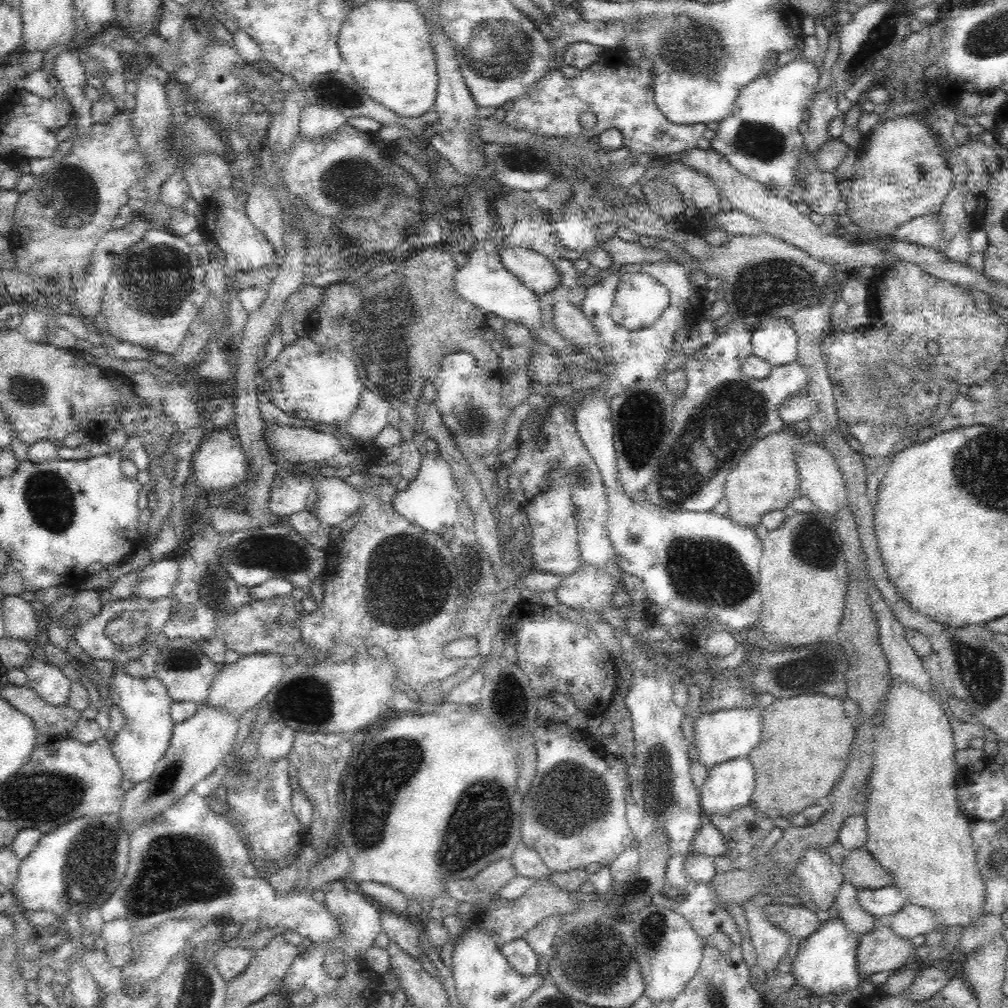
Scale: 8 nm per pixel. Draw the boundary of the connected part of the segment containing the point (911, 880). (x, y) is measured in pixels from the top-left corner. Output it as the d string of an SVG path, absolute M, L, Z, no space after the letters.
M892 680L892 686L888 690L888 698L886 704L879 713L883 718L878 720L878 723L873 727L876 731L874 738L874 766L867 780L866 789L868 789L868 802L866 802L867 810L863 813L867 823L867 842L865 848L872 854L872 857L880 864L881 868L886 869L893 878L893 886L896 886L900 893L904 895L906 903L915 905L917 908L926 908L932 911L935 923L938 926L970 926L970 924L978 924L985 914L986 884L980 868L977 864L977 853L973 845L971 829L968 828L968 820L960 814L959 797L957 796L958 787L956 786L956 775L960 769L955 761L955 752L957 748L952 738L952 729L948 723L946 713L940 707L940 701L932 698L927 692L918 690L918 687L913 682L904 682L903 680Z

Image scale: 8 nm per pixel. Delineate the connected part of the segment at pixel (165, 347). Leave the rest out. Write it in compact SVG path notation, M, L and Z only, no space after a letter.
M150 229L143 238L140 239L136 244L133 244L130 248L127 248L125 251L122 251L120 254L116 255L112 264L111 264L111 276L105 284L105 293L101 297L101 309L99 314L99 326L112 334L114 338L117 338L119 341L128 342L132 345L138 345L142 348L148 349L153 353L157 354L170 354L173 355L176 353L185 340L185 337L188 335L188 332L191 328L192 321L198 316L202 311L208 296L210 296L210 291L204 282L204 277L206 276L206 267L200 262L198 257L200 254L196 249L196 245L188 244L183 237L174 235L172 232L162 230L162 229Z

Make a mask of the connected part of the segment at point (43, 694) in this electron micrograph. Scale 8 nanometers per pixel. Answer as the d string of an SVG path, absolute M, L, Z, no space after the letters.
M33 656L24 661L21 669L26 673L27 686L36 692L38 698L52 706L66 703L70 694L71 680L64 675L62 669Z

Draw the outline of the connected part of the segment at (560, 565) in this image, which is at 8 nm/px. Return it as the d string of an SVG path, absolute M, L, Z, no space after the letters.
M558 471L553 475L549 490L524 501L525 522L532 528L531 552L536 570L552 573L556 576L568 576L580 566L577 524L574 507L569 495L570 483Z

